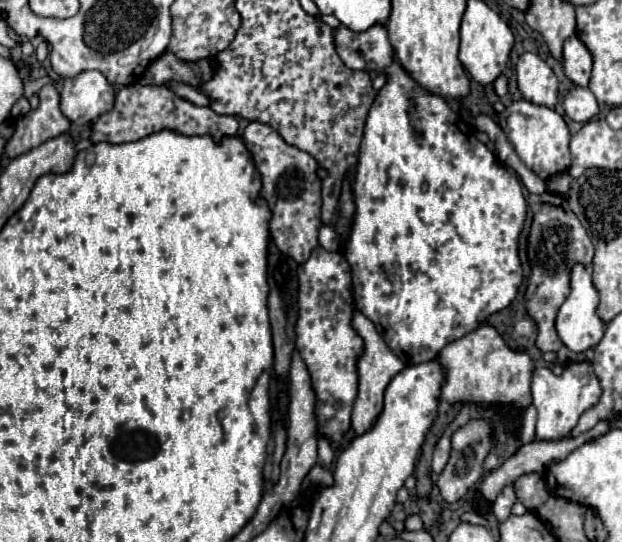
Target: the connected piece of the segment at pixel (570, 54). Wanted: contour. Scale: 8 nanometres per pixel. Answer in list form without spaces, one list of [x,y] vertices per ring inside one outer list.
[[[571,36],[563,44],[563,64],[565,64],[565,74],[577,84],[577,86],[587,86],[591,78],[591,54],[587,46],[577,38]]]

